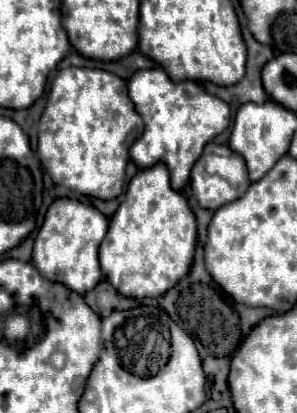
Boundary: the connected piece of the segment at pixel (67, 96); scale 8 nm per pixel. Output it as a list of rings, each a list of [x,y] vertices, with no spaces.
[[[67,67],[57,73],[47,95],[45,111],[39,119],[39,159],[43,169],[51,175],[57,185],[65,185],[77,193],[97,197],[97,199],[115,199],[121,195],[125,185],[125,165],[129,159],[129,147],[143,133],[143,119],[135,111],[129,95],[127,83],[115,73],[89,67]]]

